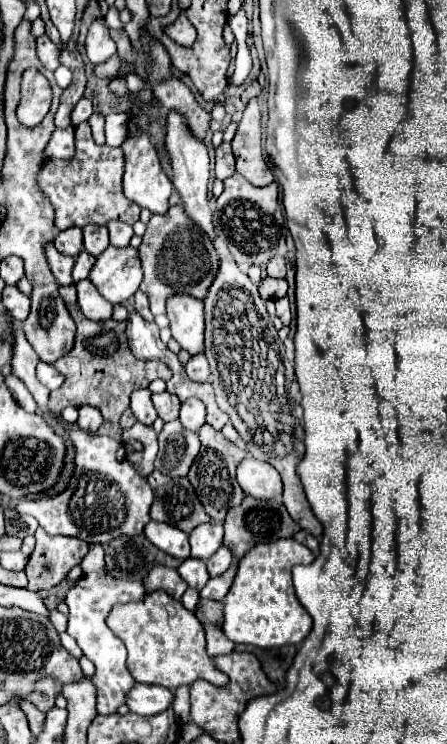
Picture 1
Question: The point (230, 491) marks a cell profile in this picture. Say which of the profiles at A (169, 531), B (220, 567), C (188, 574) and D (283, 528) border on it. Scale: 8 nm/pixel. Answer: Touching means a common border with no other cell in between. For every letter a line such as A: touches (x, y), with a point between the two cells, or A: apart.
A: apart
B: apart
C: apart
D: touches (232, 507)

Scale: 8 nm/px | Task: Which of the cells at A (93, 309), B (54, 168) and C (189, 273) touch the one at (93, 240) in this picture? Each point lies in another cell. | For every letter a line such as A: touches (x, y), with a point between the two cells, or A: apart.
A: apart
B: touches (93, 224)
C: apart

